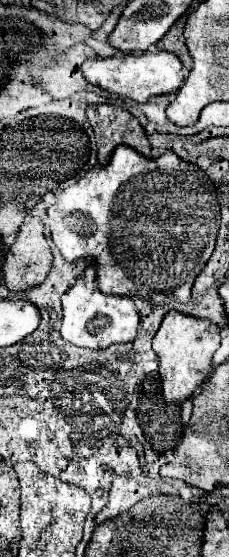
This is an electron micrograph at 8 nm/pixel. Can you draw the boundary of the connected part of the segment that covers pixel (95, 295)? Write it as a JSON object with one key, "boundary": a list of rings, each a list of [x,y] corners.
{"boundary":[[[92,264],[84,270],[82,278],[78,278],[74,286],[70,286],[70,290],[64,292],[62,310],[64,310],[64,320],[60,334],[74,346],[108,348],[110,344],[132,342],[136,338],[140,316],[136,312],[134,302],[124,296],[108,296],[100,292],[100,288],[96,286],[96,266]]]}

